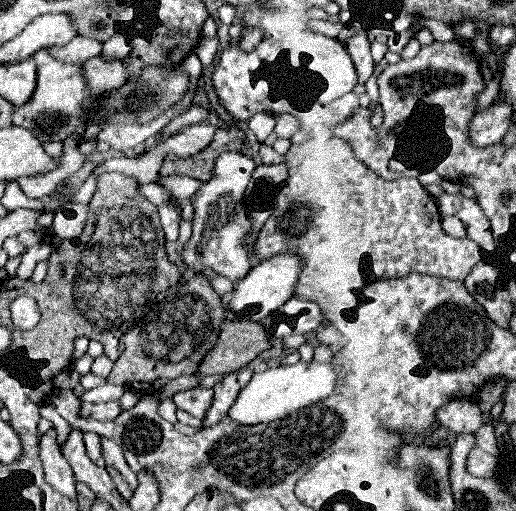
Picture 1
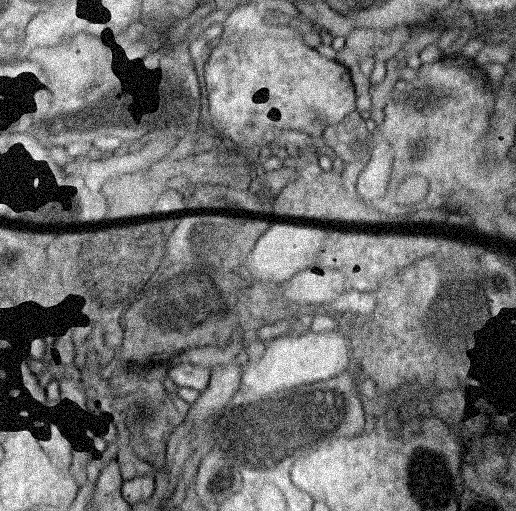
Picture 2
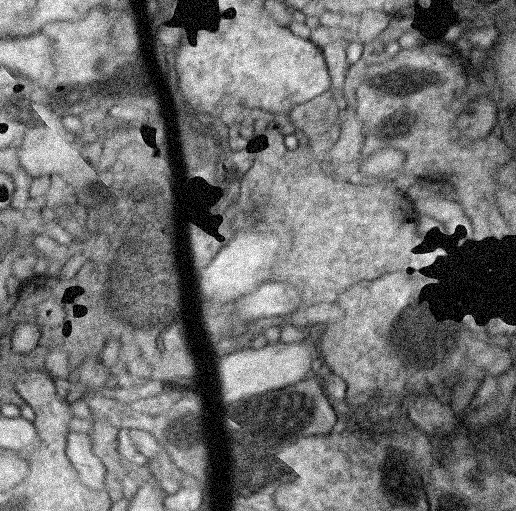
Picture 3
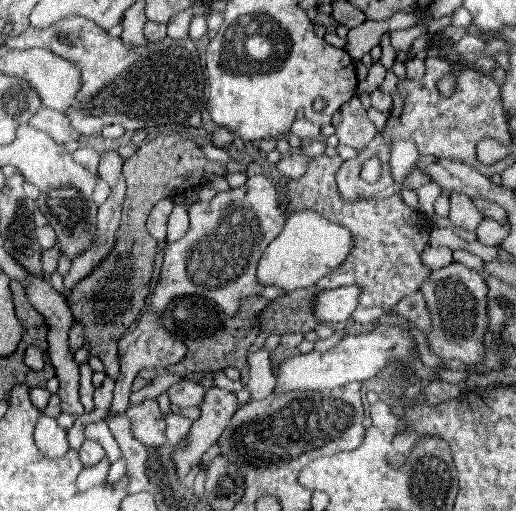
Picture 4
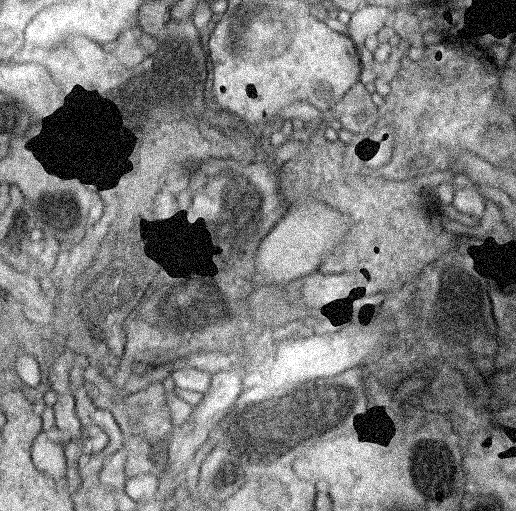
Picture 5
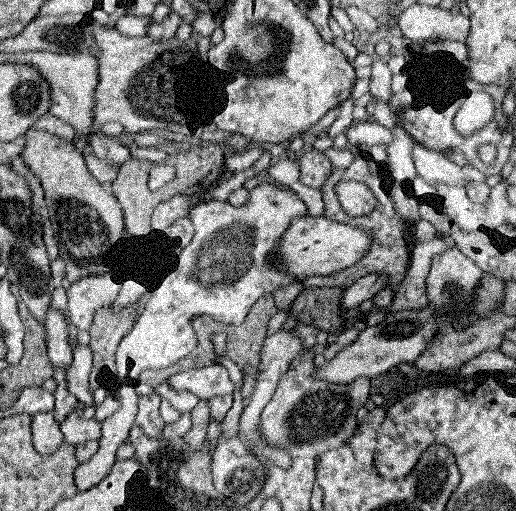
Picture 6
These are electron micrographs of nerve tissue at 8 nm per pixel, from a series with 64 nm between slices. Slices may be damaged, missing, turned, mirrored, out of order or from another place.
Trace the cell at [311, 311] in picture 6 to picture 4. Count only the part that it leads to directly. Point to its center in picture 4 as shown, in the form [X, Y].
[291, 313]

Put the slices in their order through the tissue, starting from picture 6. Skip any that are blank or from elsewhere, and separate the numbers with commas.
6, 4, 5, 2, 3, 1

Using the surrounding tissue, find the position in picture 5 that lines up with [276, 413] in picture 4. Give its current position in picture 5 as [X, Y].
[280, 398]

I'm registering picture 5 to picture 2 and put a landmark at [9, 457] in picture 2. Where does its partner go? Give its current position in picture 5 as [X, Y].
[4, 479]

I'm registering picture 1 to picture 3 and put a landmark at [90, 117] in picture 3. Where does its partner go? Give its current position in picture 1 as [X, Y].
[77, 143]

